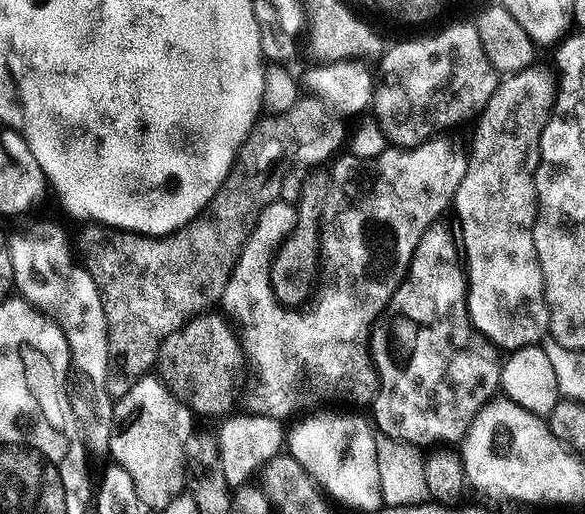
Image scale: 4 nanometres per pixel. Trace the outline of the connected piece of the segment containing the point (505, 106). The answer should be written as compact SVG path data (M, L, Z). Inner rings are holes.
M535 65L515 75L505 76L499 82L497 89L492 93L492 97L487 101L485 107L480 112L480 116L477 118L476 124L478 123L478 129L474 133L474 144L471 145L470 151L468 150L464 181L460 181L452 202L452 211L458 214L458 231L462 234L460 247L464 252L464 272L467 281L466 308L470 314L470 323L495 347L499 349L507 347L506 351L510 353L524 346L541 344L547 338L550 329L550 306L546 304L544 273L540 269L540 261L536 253L536 241L534 240L534 222L538 216L538 194L536 193L534 174L538 168L538 158L540 157L540 137L542 136L544 125L550 116L550 111L554 107L554 97L556 94L556 79L552 74L551 68L547 67Z

